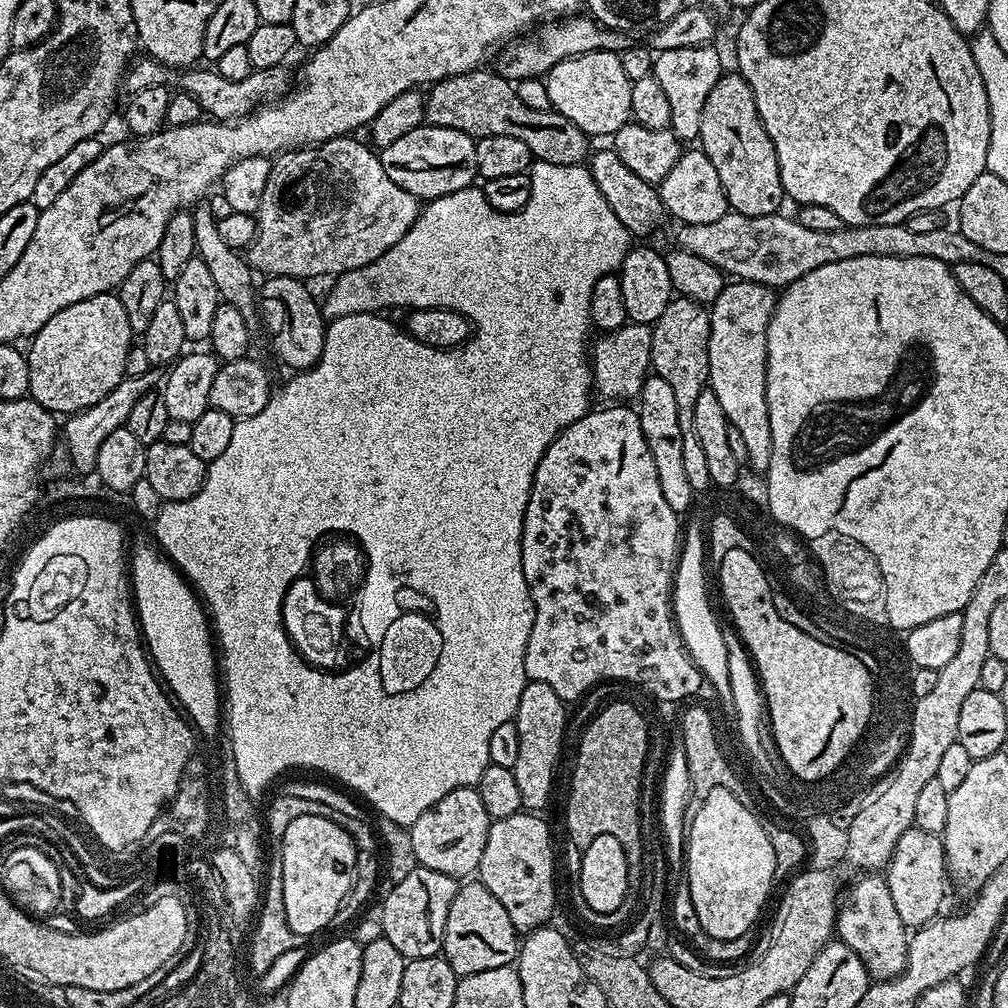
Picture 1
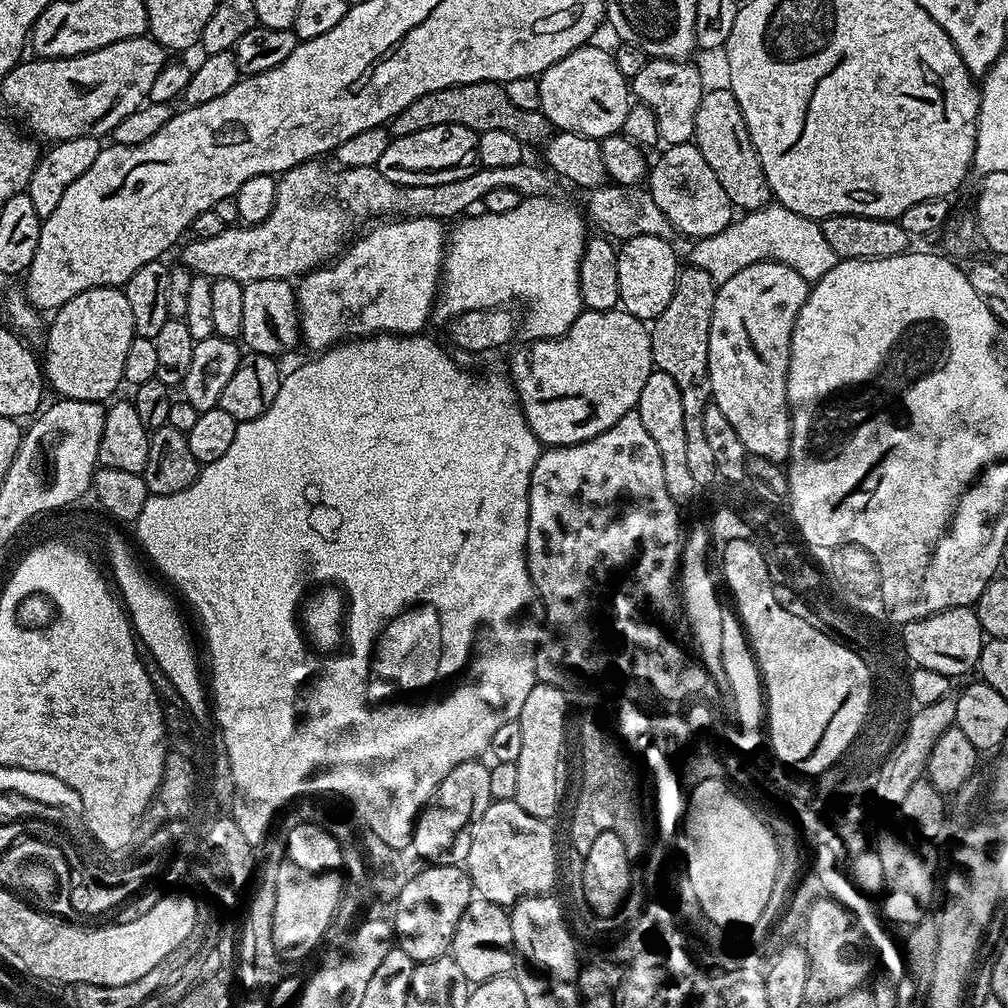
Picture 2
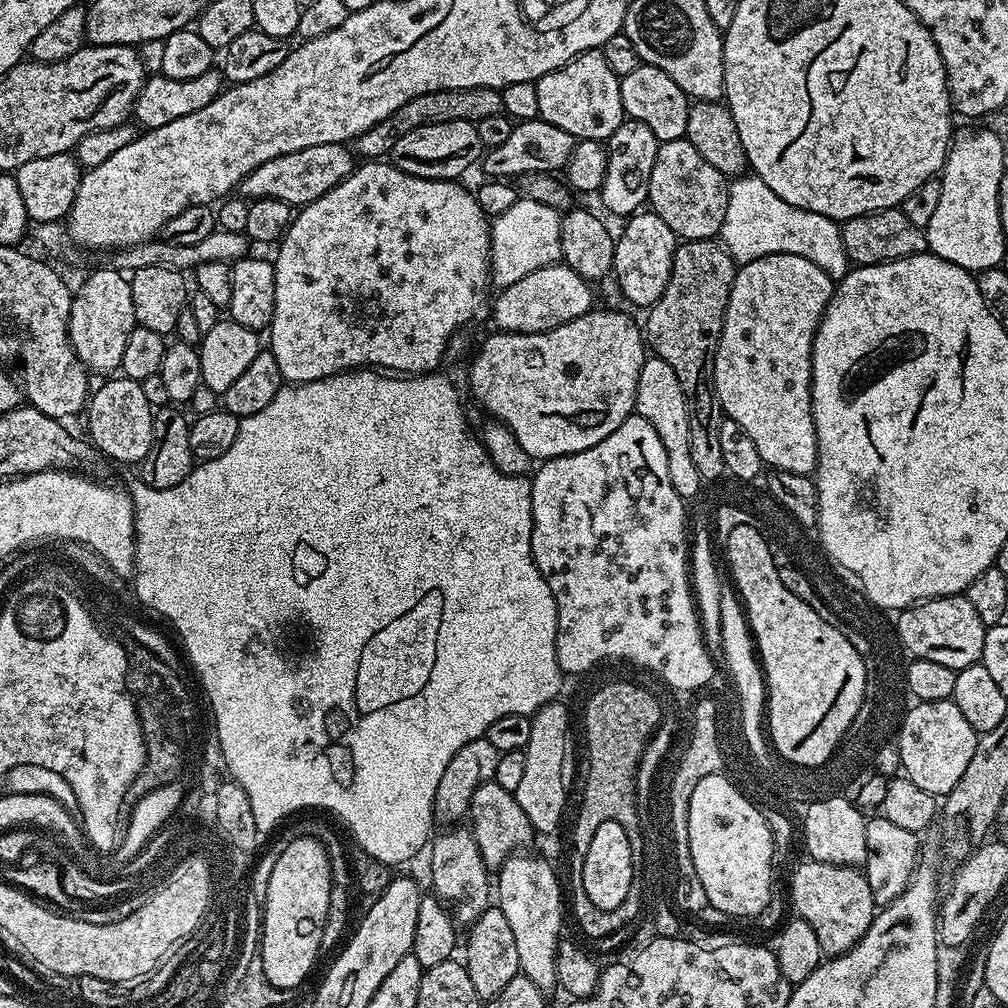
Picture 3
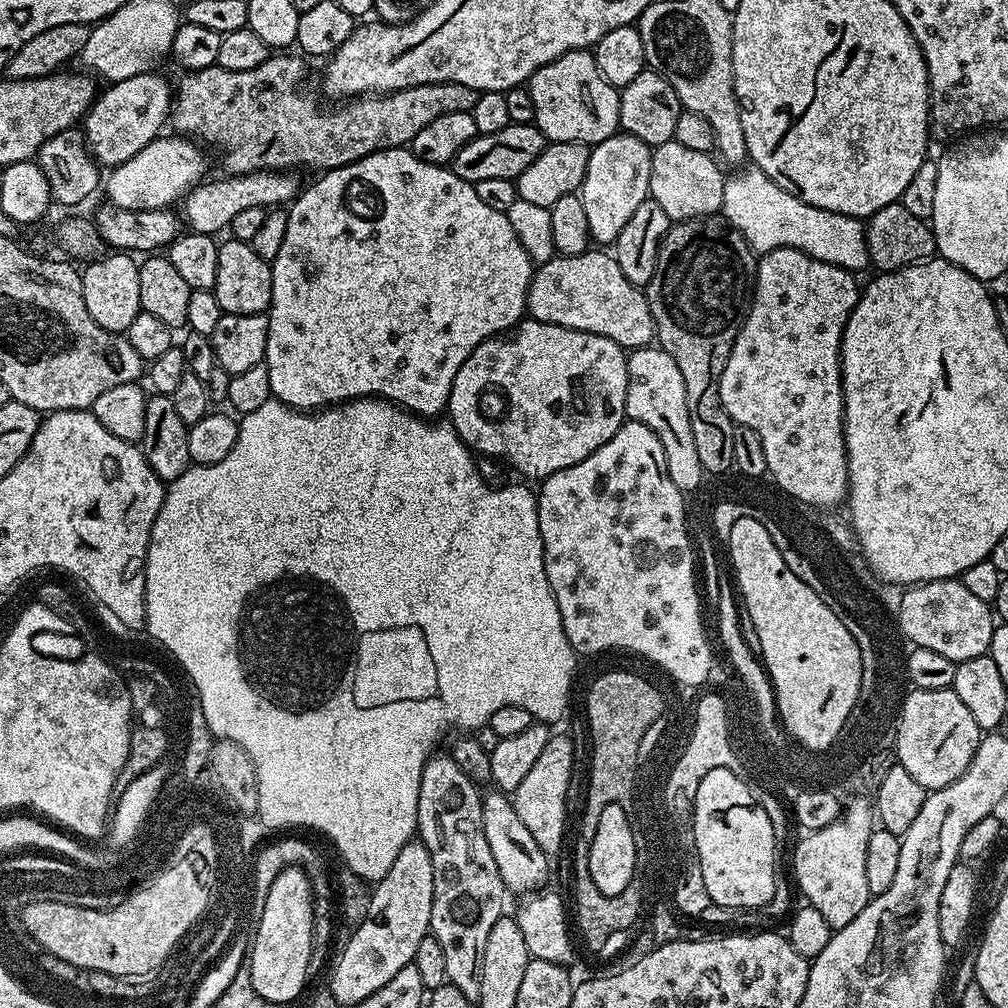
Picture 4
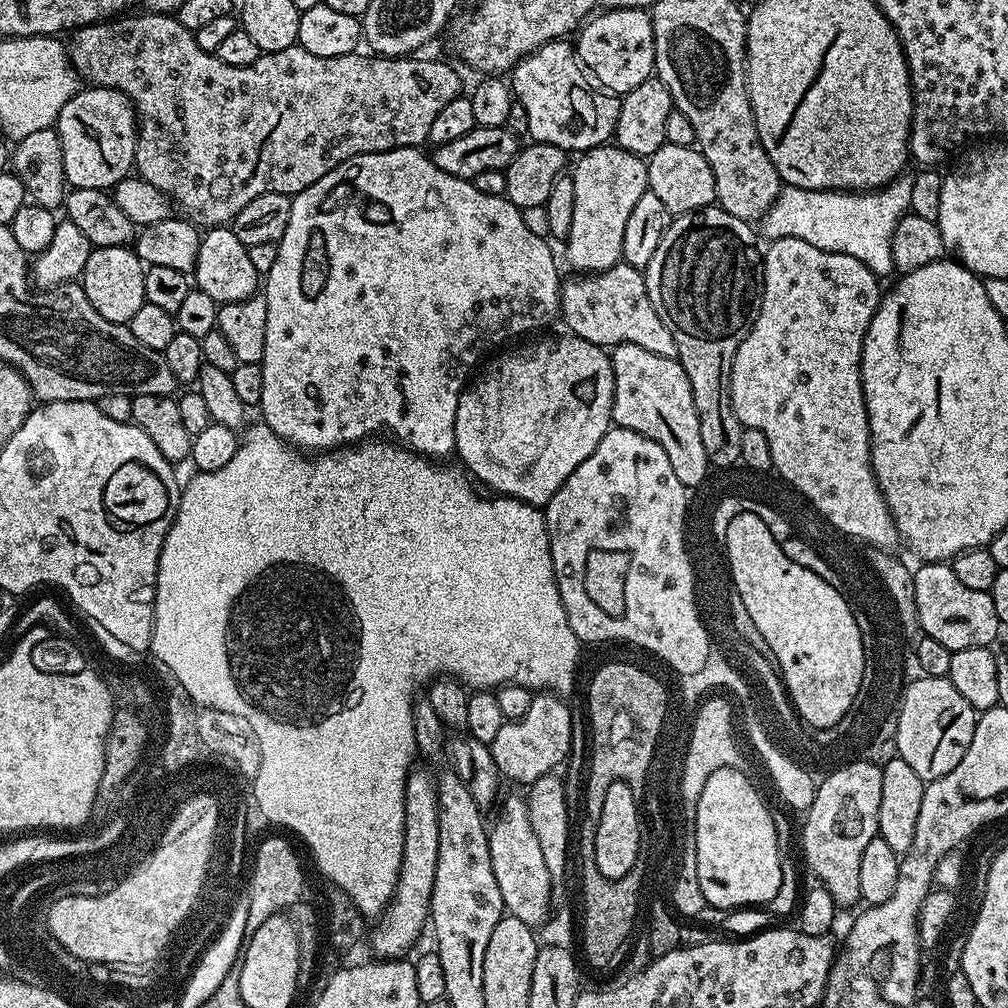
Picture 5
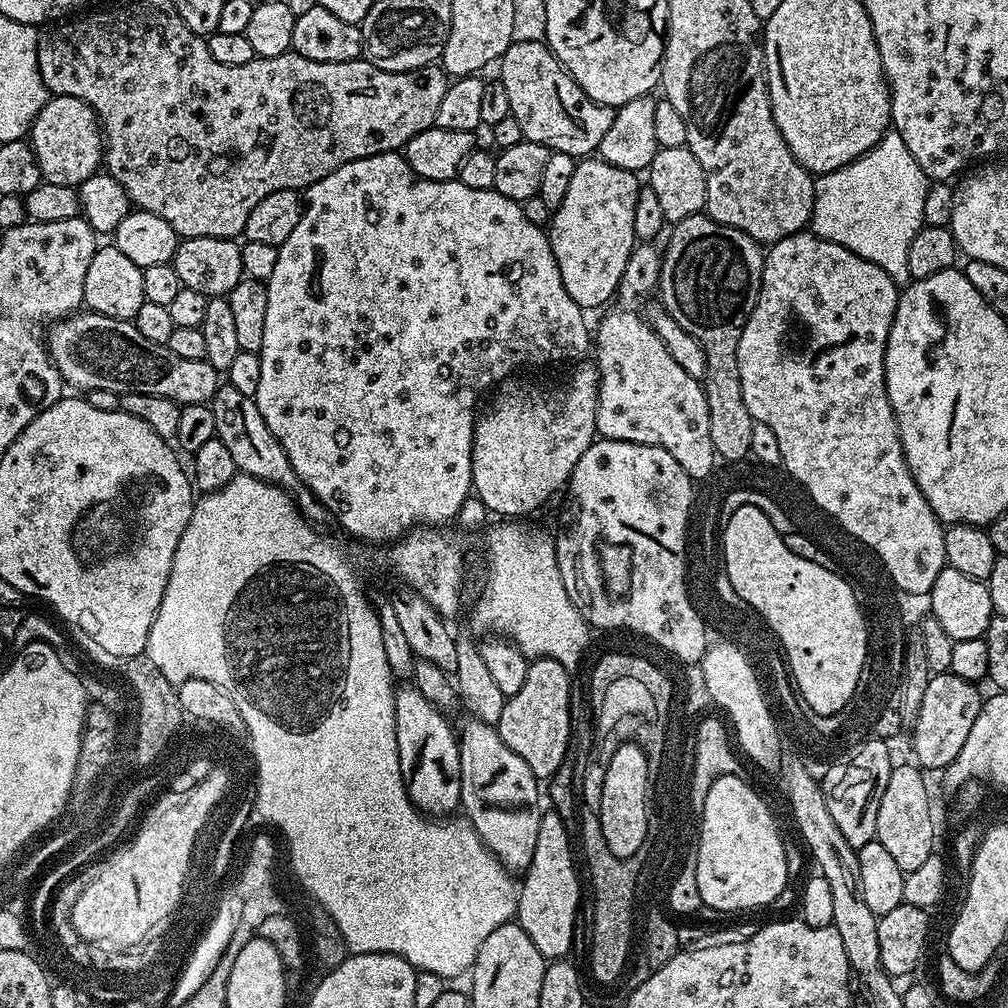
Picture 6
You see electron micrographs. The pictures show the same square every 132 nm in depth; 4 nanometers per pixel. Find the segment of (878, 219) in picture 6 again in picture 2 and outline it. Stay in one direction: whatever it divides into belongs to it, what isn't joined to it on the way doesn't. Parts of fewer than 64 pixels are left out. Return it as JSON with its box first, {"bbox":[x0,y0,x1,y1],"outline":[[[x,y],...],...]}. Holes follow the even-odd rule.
{"bbox":[687,202,838,286],"outline":[[[770,202],[757,212],[743,213],[733,219],[726,230],[697,239],[693,244],[696,245],[688,252],[687,263],[691,267],[706,270],[706,274],[710,274],[718,286],[734,278],[738,270],[746,270],[746,266],[757,264],[760,260],[777,260],[779,264],[789,264],[810,282],[820,280],[822,274],[830,274],[830,270],[834,270],[838,263],[834,249],[822,235],[819,223],[794,210],[783,208],[778,202]]]}

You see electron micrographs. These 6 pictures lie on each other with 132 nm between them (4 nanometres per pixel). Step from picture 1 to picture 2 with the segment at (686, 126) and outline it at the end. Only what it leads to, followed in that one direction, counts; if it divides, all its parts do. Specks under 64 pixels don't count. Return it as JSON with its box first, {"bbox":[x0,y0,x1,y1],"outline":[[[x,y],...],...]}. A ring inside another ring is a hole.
{"bbox":[630,58,706,145],"outline":[[[650,58],[639,74],[630,78],[630,92],[639,103],[654,110],[658,118],[658,134],[665,145],[686,144],[695,137],[694,118],[698,114],[698,102],[702,102],[706,83],[692,62],[682,60],[657,60]]]}

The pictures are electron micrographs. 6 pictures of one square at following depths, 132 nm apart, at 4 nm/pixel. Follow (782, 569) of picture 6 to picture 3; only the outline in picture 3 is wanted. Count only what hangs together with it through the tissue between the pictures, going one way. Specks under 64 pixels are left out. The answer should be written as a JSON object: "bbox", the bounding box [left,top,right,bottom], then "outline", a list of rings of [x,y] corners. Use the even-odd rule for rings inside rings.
{"bbox":[732,528,864,766],"outline":[[[741,528],[737,534],[734,534],[732,547],[732,567],[736,568],[740,588],[745,592],[745,595],[748,595],[750,623],[756,624],[756,637],[761,641],[761,647],[764,649],[763,659],[766,661],[766,668],[763,674],[766,677],[766,713],[768,712],[766,732],[770,737],[770,744],[789,764],[801,764],[802,766],[816,764],[816,760],[824,760],[824,756],[828,756],[828,748],[832,748],[832,744],[836,744],[836,736],[840,736],[840,732],[844,732],[844,724],[848,724],[848,720],[852,720],[852,712],[856,712],[856,704],[860,704],[860,688],[864,688],[864,668],[860,668],[860,660],[856,660],[856,652],[852,652],[852,648],[848,648],[848,644],[844,644],[844,636],[840,636],[840,632],[832,632],[834,626],[830,622],[826,622],[826,618],[818,618],[818,614],[814,614],[814,610],[810,610],[810,606],[806,606],[806,602],[802,602],[802,598],[798,598],[798,594],[786,590],[782,578],[778,578],[777,572],[772,572],[772,560],[768,560],[766,554],[760,551],[752,528]]]}

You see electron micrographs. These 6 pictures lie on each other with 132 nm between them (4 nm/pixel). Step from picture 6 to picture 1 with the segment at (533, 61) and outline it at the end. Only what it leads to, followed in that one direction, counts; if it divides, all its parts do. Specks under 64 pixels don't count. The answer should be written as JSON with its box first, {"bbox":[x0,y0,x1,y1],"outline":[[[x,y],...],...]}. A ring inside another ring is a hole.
{"bbox":[546,52,632,137],"outline":[[[587,52],[581,56],[558,62],[546,74],[546,83],[552,103],[551,111],[570,118],[570,122],[574,122],[574,126],[578,126],[583,132],[588,133],[589,137],[611,137],[623,124],[629,123],[632,115],[630,106],[632,81],[626,78],[626,70],[622,70],[622,62],[617,53]]]}

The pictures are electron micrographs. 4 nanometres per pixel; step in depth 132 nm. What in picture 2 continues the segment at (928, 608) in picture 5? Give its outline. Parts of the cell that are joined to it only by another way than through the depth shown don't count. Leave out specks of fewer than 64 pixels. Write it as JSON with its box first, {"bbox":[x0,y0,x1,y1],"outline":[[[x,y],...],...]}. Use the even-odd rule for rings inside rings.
{"bbox":[902,606,986,678],"outline":[[[972,606],[942,610],[921,620],[907,621],[902,628],[902,635],[907,659],[915,667],[938,670],[938,674],[946,674],[949,678],[964,676],[971,668],[973,671],[986,641],[976,617],[976,609]]]}

